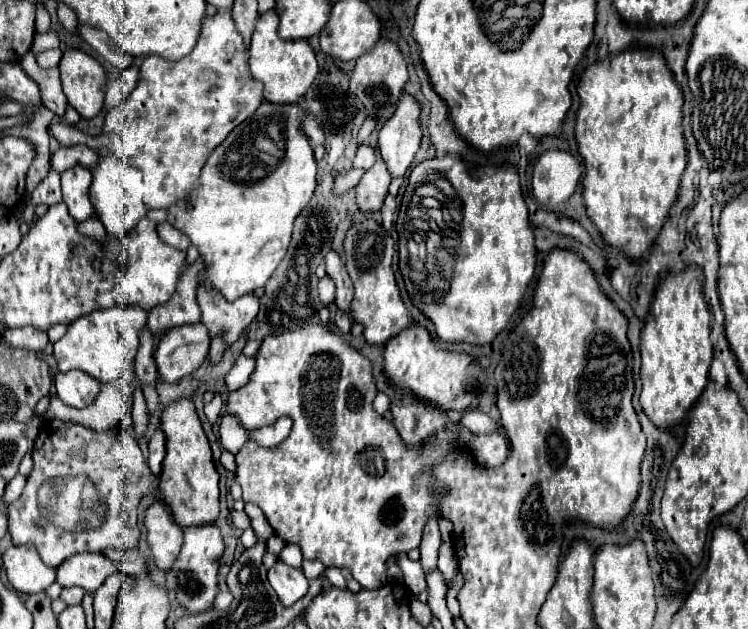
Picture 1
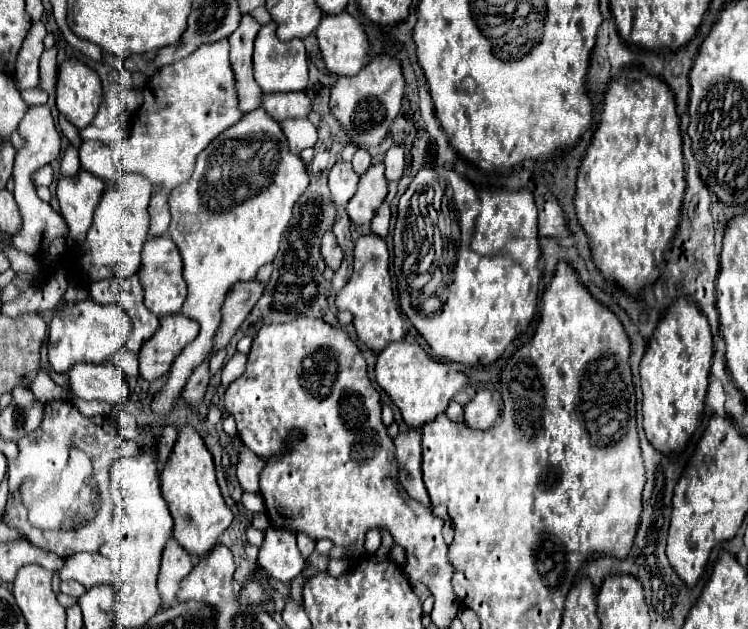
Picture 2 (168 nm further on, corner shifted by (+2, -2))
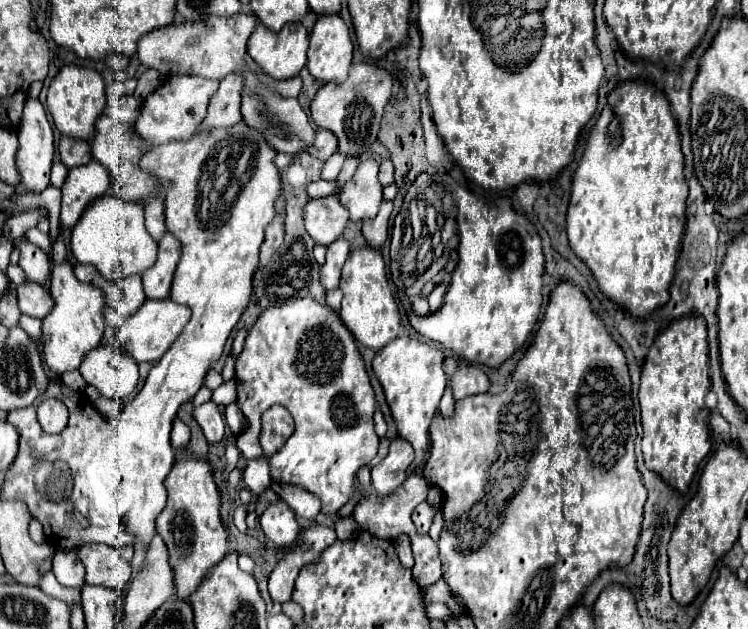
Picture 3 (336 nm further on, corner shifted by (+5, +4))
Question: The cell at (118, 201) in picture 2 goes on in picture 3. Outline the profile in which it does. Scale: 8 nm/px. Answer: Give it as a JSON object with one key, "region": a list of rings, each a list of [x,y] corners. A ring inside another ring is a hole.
{"region":[[[116,195],[94,199],[82,213],[70,235],[72,255],[82,265],[94,265],[106,279],[122,281],[130,275],[144,273],[156,259],[156,241],[144,225],[144,207],[140,201],[122,201]]]}

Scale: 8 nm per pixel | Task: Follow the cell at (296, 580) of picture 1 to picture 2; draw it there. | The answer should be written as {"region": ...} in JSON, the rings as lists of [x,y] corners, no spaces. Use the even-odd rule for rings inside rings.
{"region":[[[269,527],[259,547],[257,561],[273,579],[291,583],[305,567],[305,559],[297,549],[295,531],[283,527]]]}

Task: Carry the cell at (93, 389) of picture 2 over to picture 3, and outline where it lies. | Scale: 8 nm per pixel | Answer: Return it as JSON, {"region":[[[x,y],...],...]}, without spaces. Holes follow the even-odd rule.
{"region":[[[112,345],[90,351],[80,365],[80,373],[88,385],[114,399],[126,399],[138,385],[136,361]]]}

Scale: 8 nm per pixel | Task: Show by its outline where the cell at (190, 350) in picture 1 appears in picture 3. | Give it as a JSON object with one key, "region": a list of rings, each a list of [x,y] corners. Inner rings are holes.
{"region":[[[148,299],[136,311],[136,315],[126,321],[124,329],[118,333],[118,341],[136,363],[160,361],[188,321],[190,321],[190,309],[186,309],[184,305],[178,305],[172,299],[162,299],[162,301]]]}

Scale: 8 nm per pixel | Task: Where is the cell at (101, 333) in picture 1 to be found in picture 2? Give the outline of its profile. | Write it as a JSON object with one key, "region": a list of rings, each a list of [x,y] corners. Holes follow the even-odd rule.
{"region":[[[83,299],[77,303],[61,301],[49,323],[49,363],[55,371],[65,373],[75,363],[103,363],[125,345],[131,331],[131,319],[119,305],[99,305],[93,299]]]}

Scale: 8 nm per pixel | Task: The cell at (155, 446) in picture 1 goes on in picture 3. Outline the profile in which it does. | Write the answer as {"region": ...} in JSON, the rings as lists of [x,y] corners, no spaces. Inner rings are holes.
{"region":[[[176,417],[174,419],[174,427],[172,427],[172,443],[174,443],[174,449],[186,445],[188,443],[188,437],[190,437],[190,429]]]}

